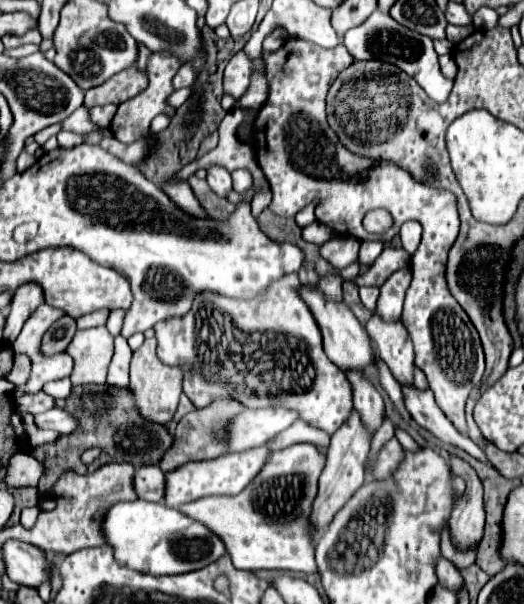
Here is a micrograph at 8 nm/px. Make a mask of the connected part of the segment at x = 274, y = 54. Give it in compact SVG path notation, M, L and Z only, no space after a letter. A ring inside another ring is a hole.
M290 37L282 45L282 57L280 49L278 51L262 51L262 61L264 61L264 75L268 81L268 99L262 105L256 121L254 121L254 153L260 169L264 171L266 179L270 181L272 189L272 203L270 209L280 215L280 217L294 217L300 209L304 209L308 203L318 199L320 203L316 205L316 219L332 229L336 229L338 235L354 235L362 241L368 239L380 239L380 241L390 241L394 235L398 235L400 227L408 219L416 219L422 223L424 233L418 249L410 258L410 269L412 280L408 291L406 291L406 301L404 301L404 311L402 311L402 321L414 341L414 353L416 353L416 365L424 371L430 389L434 391L438 407L444 411L444 415L452 421L456 429L460 429L462 435L468 435L468 425L464 419L464 405L470 395L470 391L480 383L484 375L484 351L482 343L478 337L476 327L472 325L470 317L466 311L458 305L458 301L452 297L448 291L446 279L444 279L444 269L446 269L446 257L452 247L452 243L458 237L460 229L460 219L456 211L456 197L448 191L426 187L412 179L410 173L400 169L394 163L372 163L370 159L364 159L360 155L350 153L340 145L340 141L334 137L332 129L328 129L326 121L326 93L332 81L338 77L340 71L344 71L348 65L352 65L354 57L348 53L344 45L338 45L334 49L324 49L316 43ZM370 209L388 209L394 217L394 225L388 233L384 235L370 235L362 227L362 219Z

